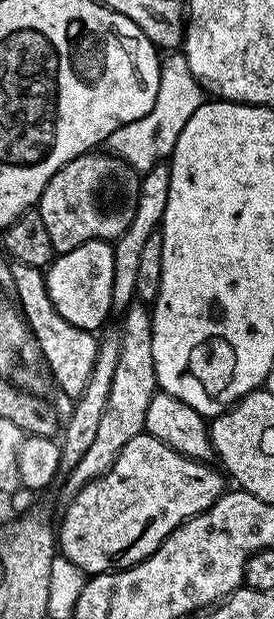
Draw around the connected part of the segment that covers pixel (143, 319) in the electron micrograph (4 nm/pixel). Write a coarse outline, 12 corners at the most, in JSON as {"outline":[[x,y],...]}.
{"outline":[[133,300],[119,319],[122,356],[86,456],[65,499],[100,478],[145,433],[158,393],[152,312]]}

